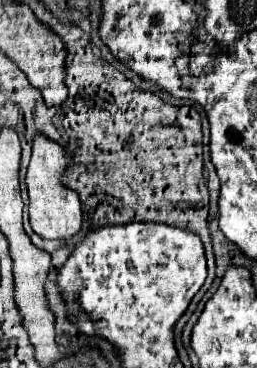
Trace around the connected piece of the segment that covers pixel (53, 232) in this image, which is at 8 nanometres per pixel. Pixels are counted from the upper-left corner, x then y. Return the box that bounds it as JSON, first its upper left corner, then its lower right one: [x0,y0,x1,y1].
[30,135,82,239]

